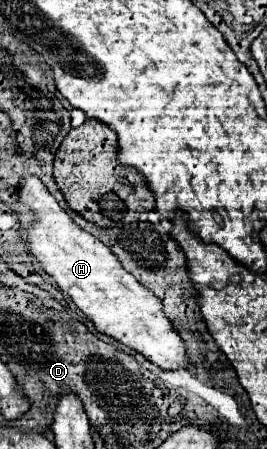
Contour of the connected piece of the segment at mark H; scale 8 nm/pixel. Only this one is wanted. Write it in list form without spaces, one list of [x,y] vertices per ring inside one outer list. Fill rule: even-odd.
[[[28,175],[22,179],[18,185],[18,201],[26,203],[36,215],[36,223],[28,229],[32,255],[40,261],[44,271],[54,277],[58,287],[70,295],[74,305],[94,323],[98,333],[142,353],[150,363],[164,371],[188,367],[186,347],[170,319],[164,315],[160,299],[140,285],[100,239],[80,229],[38,177]]]

